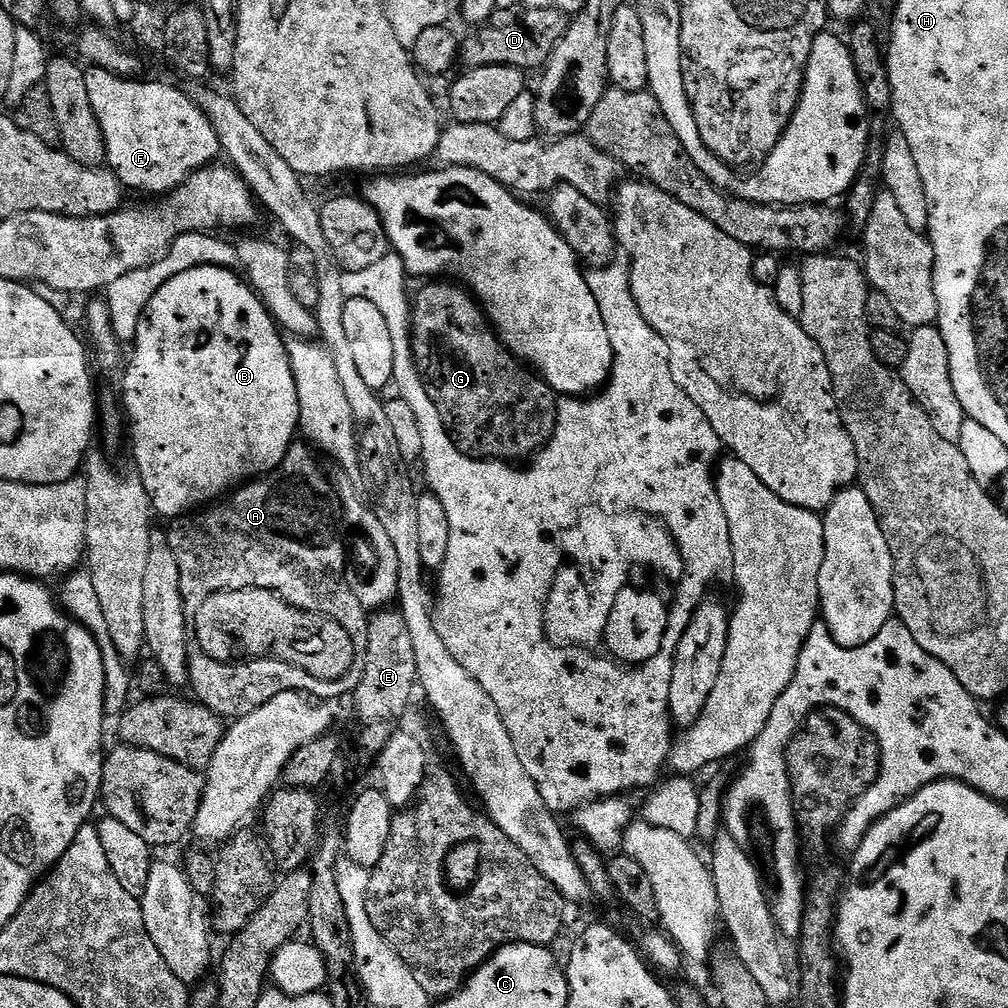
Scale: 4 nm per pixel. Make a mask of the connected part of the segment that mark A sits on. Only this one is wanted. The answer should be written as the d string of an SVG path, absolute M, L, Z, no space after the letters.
M293 443L283 462L267 476L259 477L235 489L231 495L213 503L207 510L173 519L172 528L167 529L168 545L174 550L174 556L178 561L182 590L185 594L200 592L199 594L204 596L213 596L219 592L247 588L270 590L304 612L325 616L338 622L354 642L355 661L342 678L322 680L301 667L272 657L231 662L210 658L199 650L193 651L188 658L188 684L196 691L195 699L228 722L235 722L246 714L254 714L258 706L266 706L270 699L276 698L282 692L302 692L320 702L334 702L336 698L346 694L353 695L362 682L363 671L366 670L370 616L368 610L358 601L355 587L348 582L346 576L346 546L344 536L340 533L342 504L338 499L337 489L332 489L323 466L316 461L317 453L307 443L300 443Z

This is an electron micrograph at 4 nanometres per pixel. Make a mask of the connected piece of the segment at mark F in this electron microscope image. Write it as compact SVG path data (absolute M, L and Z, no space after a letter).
M91 66L84 68L84 77L86 78L86 90L90 93L90 106L94 106L94 114L102 126L102 134L104 135L106 150L108 151L108 159L106 161L107 167L117 176L117 178L119 178L125 189L132 190L132 188L137 188L140 192L171 194L176 191L179 184L186 183L199 168L209 167L209 165L221 155L218 134L214 134L214 126L210 126L206 114L202 114L202 110L198 105L188 97L187 91L180 89L179 92L172 84L155 84L152 80L144 80L145 78L125 78L123 76L116 76L105 68L93 68Z

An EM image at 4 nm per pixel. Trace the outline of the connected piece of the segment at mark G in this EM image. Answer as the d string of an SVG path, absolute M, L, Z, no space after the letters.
M428 282L420 293L415 293L412 300L412 310L410 313L410 327L412 330L412 355L419 368L424 385L428 387L430 398L435 402L438 414L444 423L444 430L452 437L453 443L463 456L470 456L482 460L501 460L504 462L516 462L519 456L531 457L540 451L545 444L551 440L556 429L556 410L558 407L557 393L539 374L531 367L525 366L517 360L511 352L505 348L499 336L496 335L487 315L482 311L481 305L463 287L452 282Z

